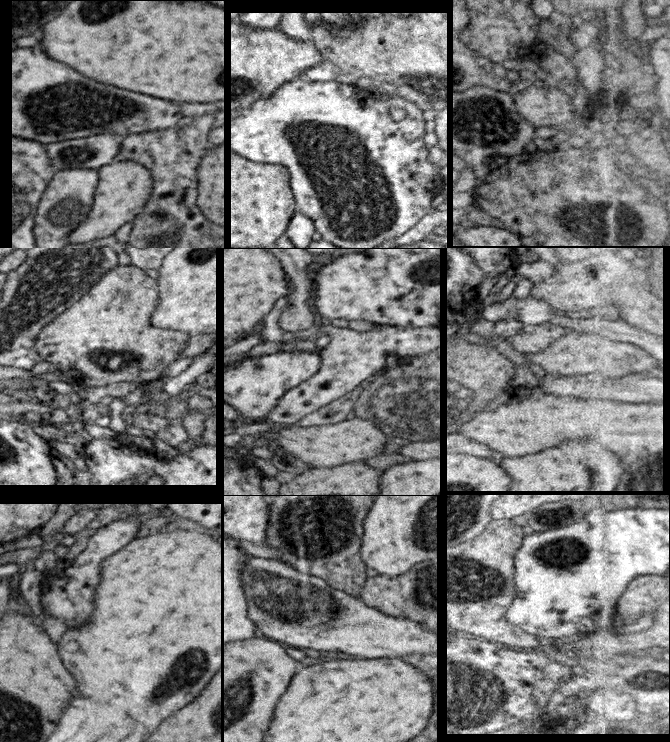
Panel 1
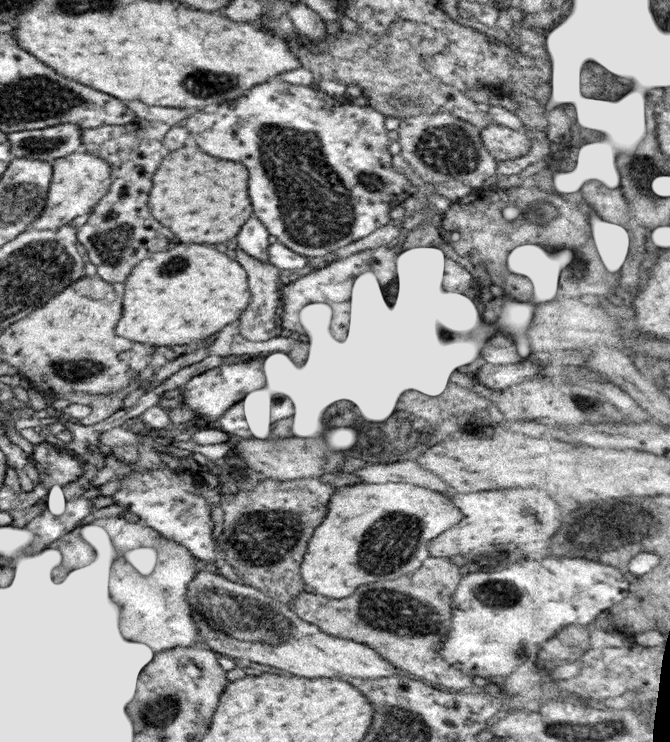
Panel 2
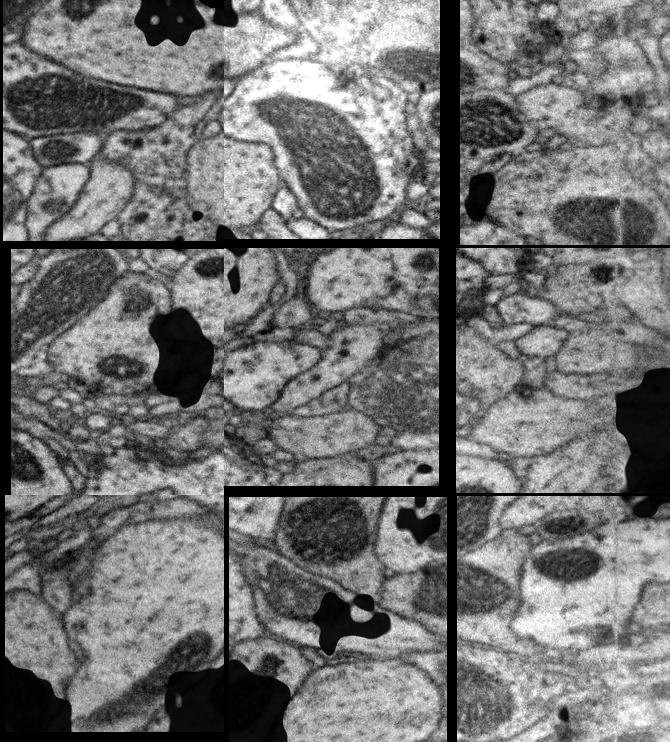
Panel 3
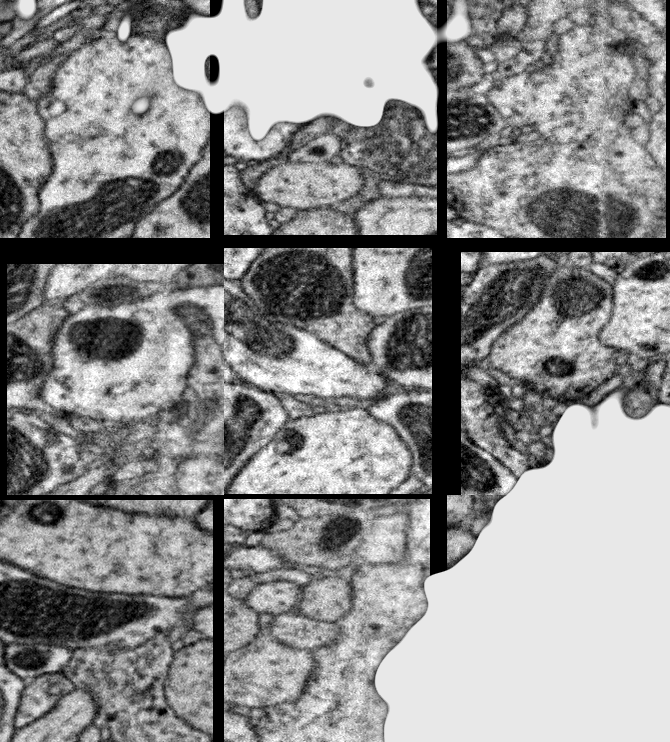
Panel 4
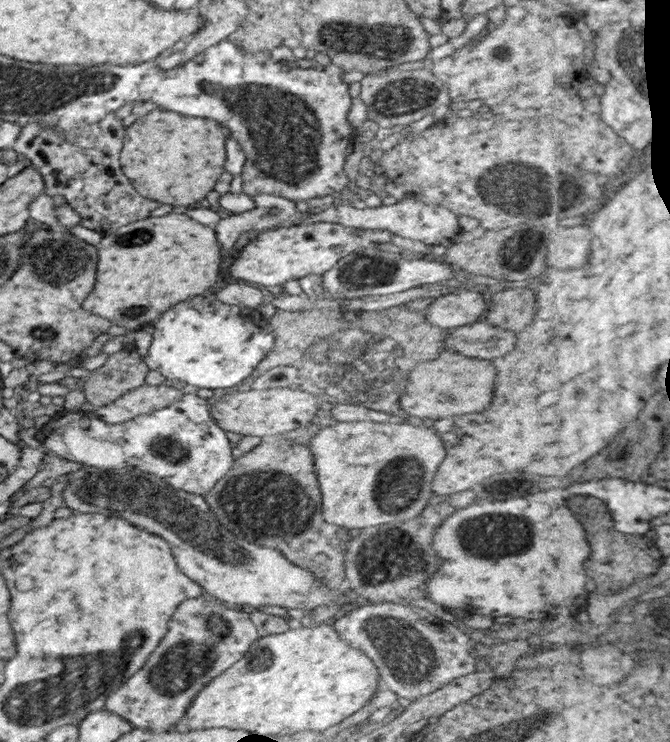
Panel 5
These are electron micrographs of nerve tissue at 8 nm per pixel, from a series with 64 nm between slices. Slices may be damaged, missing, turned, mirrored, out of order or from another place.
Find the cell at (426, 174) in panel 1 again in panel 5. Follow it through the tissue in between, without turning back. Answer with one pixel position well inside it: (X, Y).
(294, 125)

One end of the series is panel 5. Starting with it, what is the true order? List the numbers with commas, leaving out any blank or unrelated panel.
5, 4, 3, 1, 2

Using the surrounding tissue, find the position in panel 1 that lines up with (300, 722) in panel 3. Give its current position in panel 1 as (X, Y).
(285, 721)

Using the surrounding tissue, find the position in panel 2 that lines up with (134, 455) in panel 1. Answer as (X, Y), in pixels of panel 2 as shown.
(81, 463)

